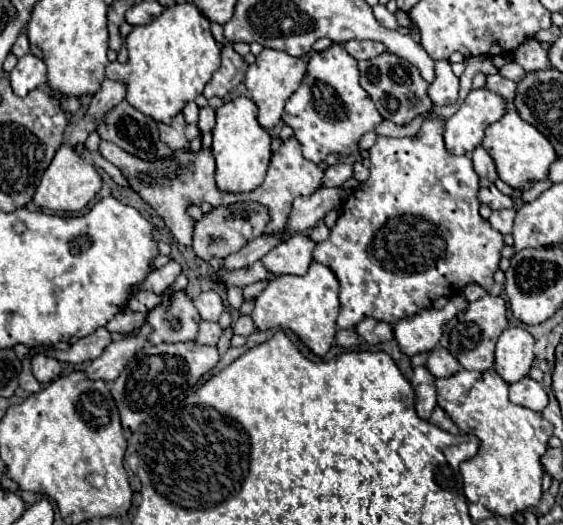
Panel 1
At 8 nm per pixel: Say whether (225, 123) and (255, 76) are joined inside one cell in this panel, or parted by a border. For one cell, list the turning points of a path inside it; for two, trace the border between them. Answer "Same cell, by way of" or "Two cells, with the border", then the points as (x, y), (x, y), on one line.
Two cells, with the border (247, 94), (256, 103), (256, 106), (258, 106), (258, 122), (265, 129), (272, 131)

